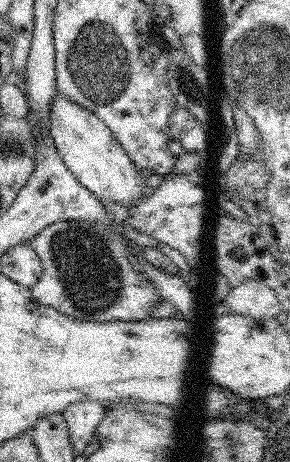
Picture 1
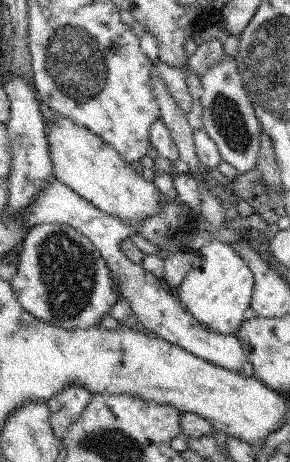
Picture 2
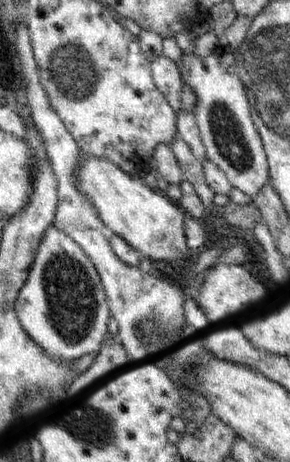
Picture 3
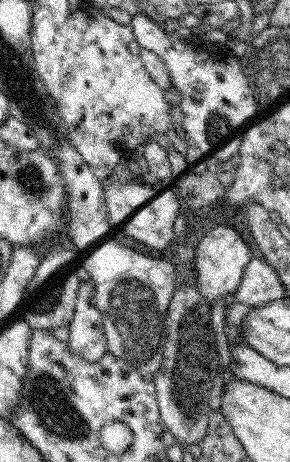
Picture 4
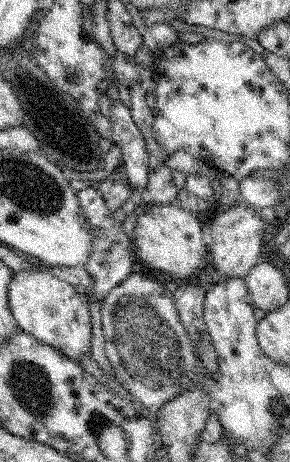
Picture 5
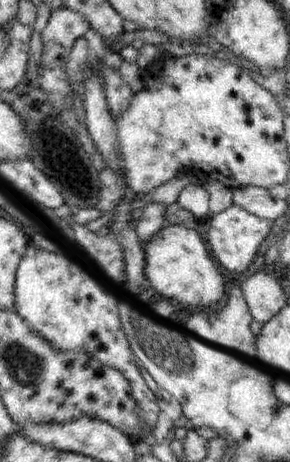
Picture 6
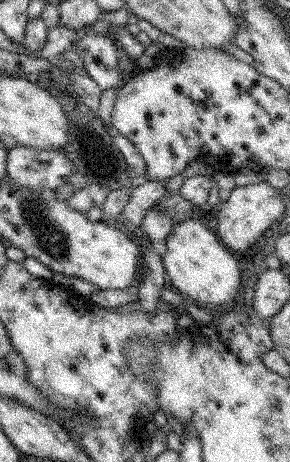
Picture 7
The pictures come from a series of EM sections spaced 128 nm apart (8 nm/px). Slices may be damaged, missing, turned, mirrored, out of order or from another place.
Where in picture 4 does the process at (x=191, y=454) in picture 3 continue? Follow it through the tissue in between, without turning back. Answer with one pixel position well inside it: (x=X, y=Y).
(x=222, y=452)

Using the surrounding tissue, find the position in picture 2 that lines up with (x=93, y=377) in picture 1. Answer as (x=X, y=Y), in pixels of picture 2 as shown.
(x=79, y=377)

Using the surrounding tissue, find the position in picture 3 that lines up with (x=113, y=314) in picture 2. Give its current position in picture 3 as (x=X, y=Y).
(x=121, y=330)

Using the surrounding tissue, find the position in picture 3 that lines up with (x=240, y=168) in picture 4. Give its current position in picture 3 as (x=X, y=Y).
(x=264, y=207)

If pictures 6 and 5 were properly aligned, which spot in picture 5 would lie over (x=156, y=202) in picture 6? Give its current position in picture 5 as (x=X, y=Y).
(x=164, y=189)

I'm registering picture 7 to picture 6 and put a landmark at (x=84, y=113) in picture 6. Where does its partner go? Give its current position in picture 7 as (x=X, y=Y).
(x=96, y=95)

